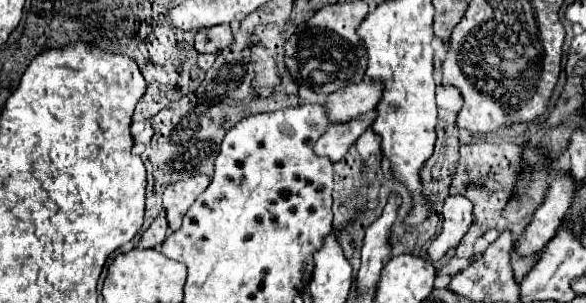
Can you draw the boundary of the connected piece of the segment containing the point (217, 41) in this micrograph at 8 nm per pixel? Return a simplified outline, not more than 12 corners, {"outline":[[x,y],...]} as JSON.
{"outline":[[227,23],[195,33],[197,53],[219,53],[233,43]]}

